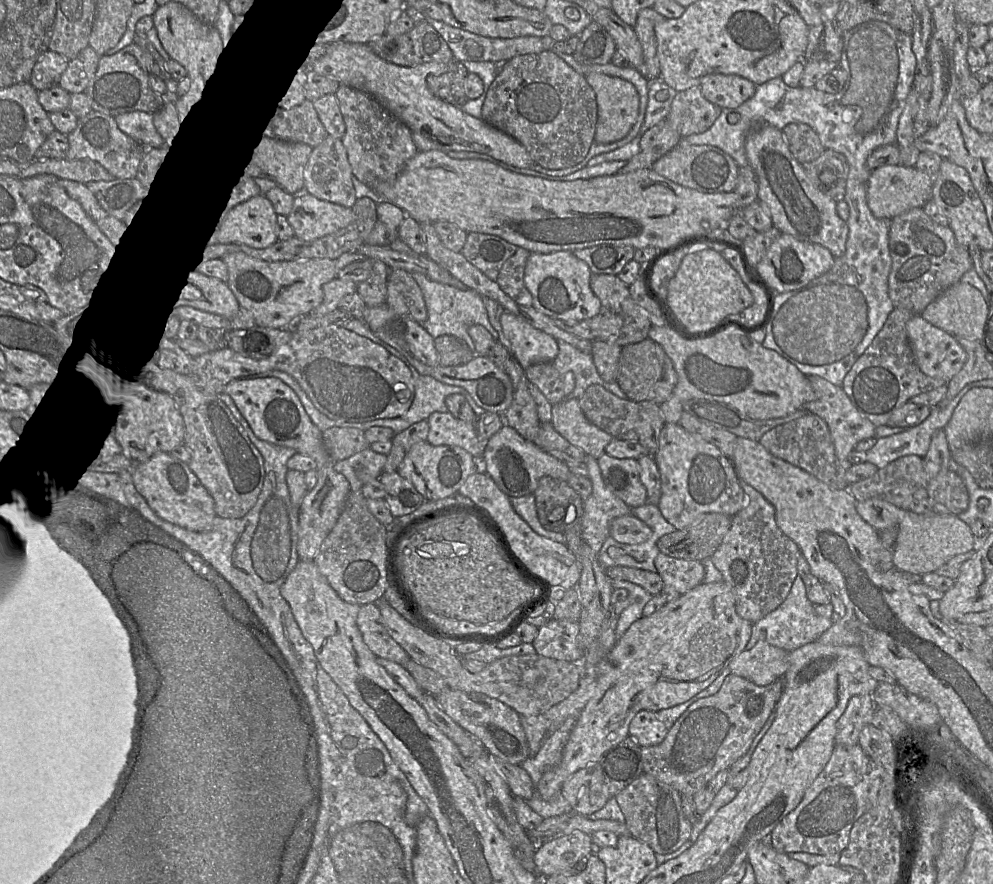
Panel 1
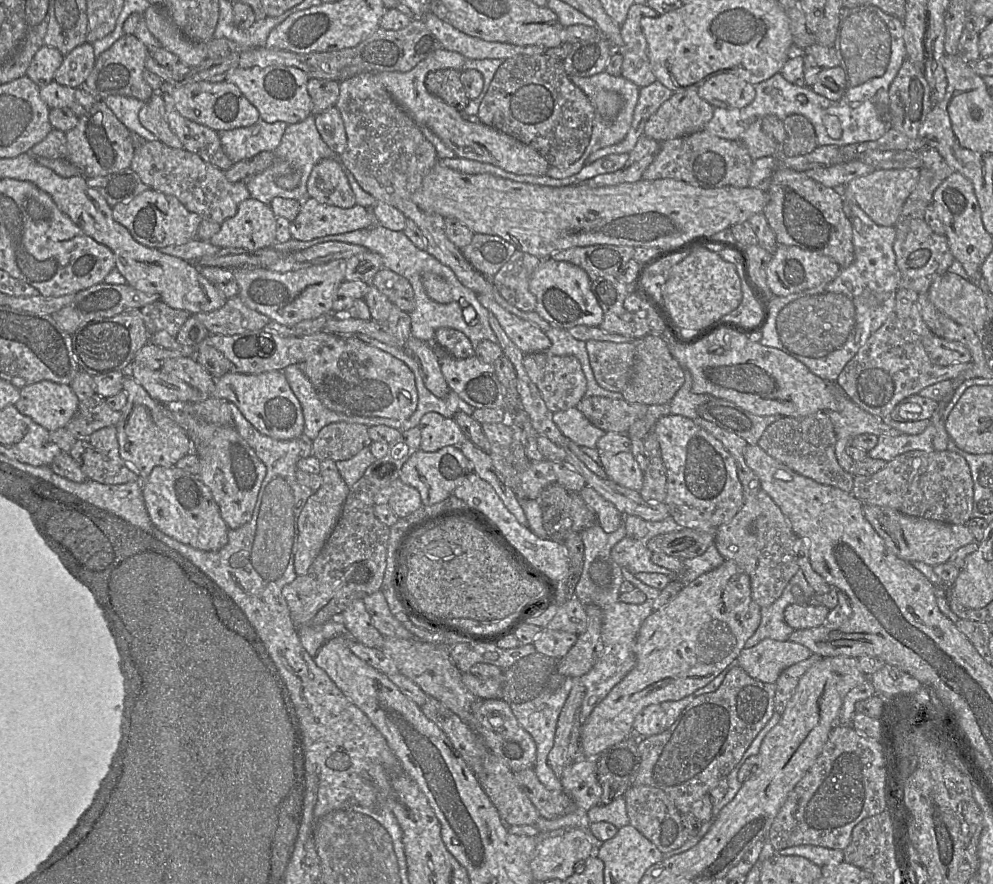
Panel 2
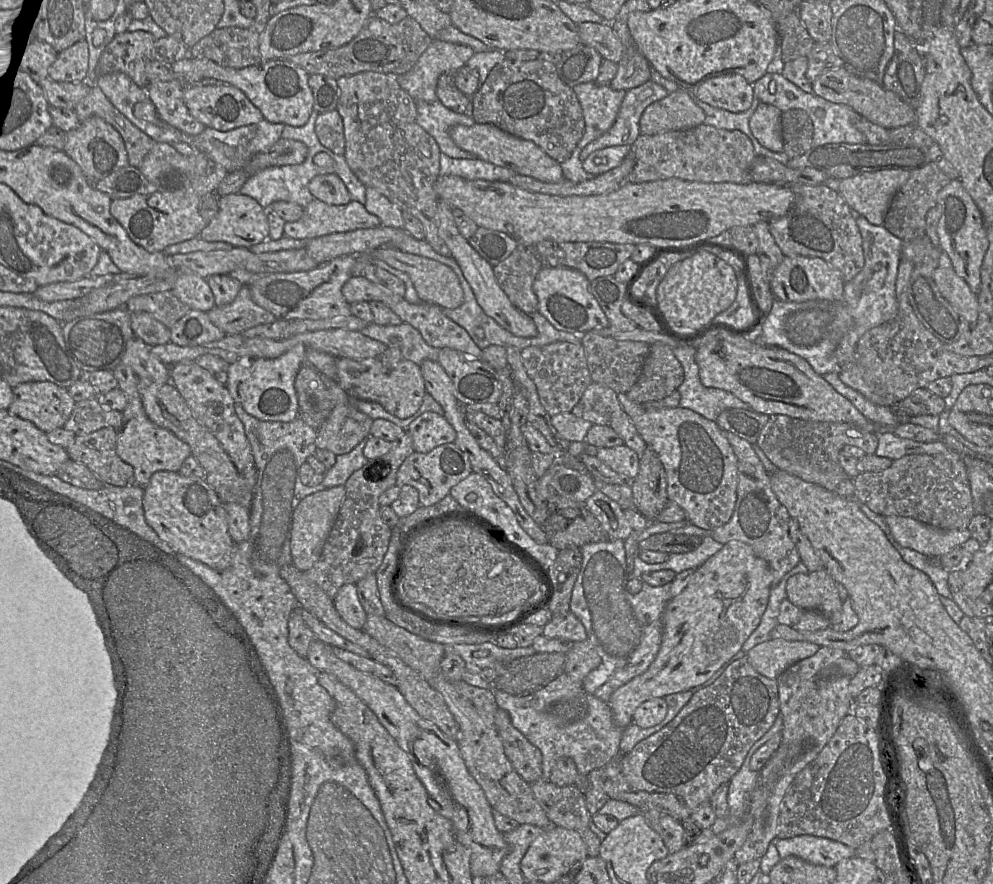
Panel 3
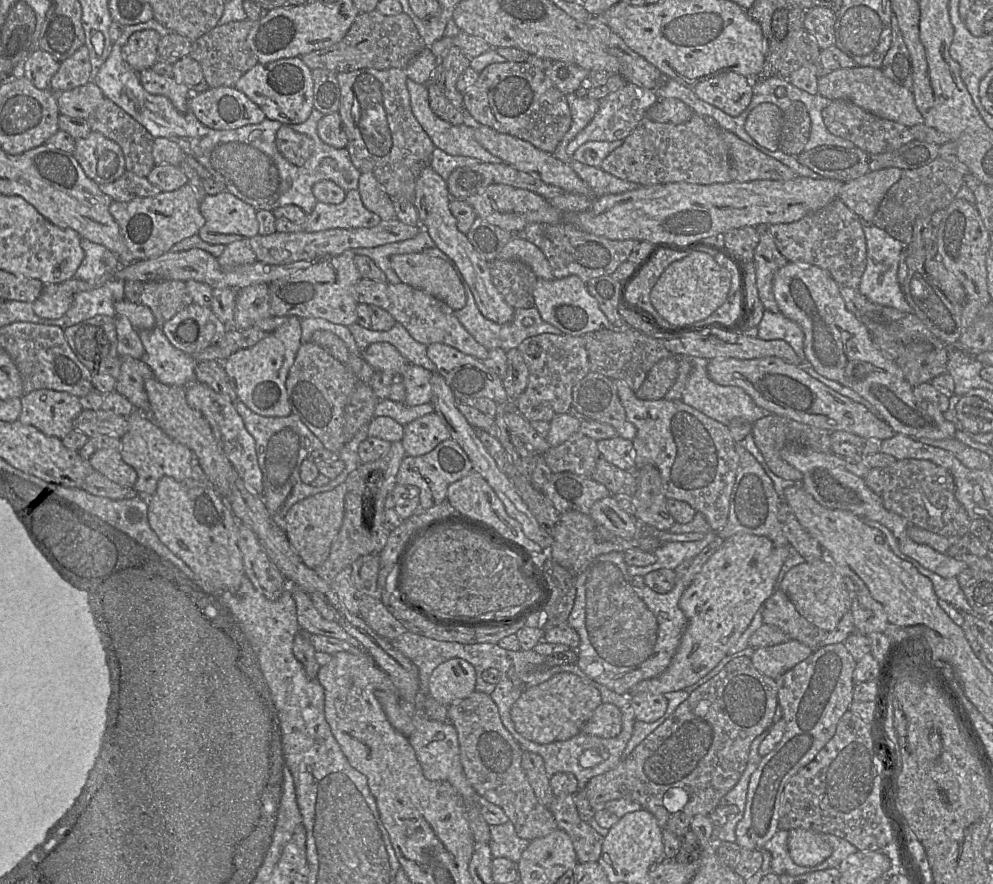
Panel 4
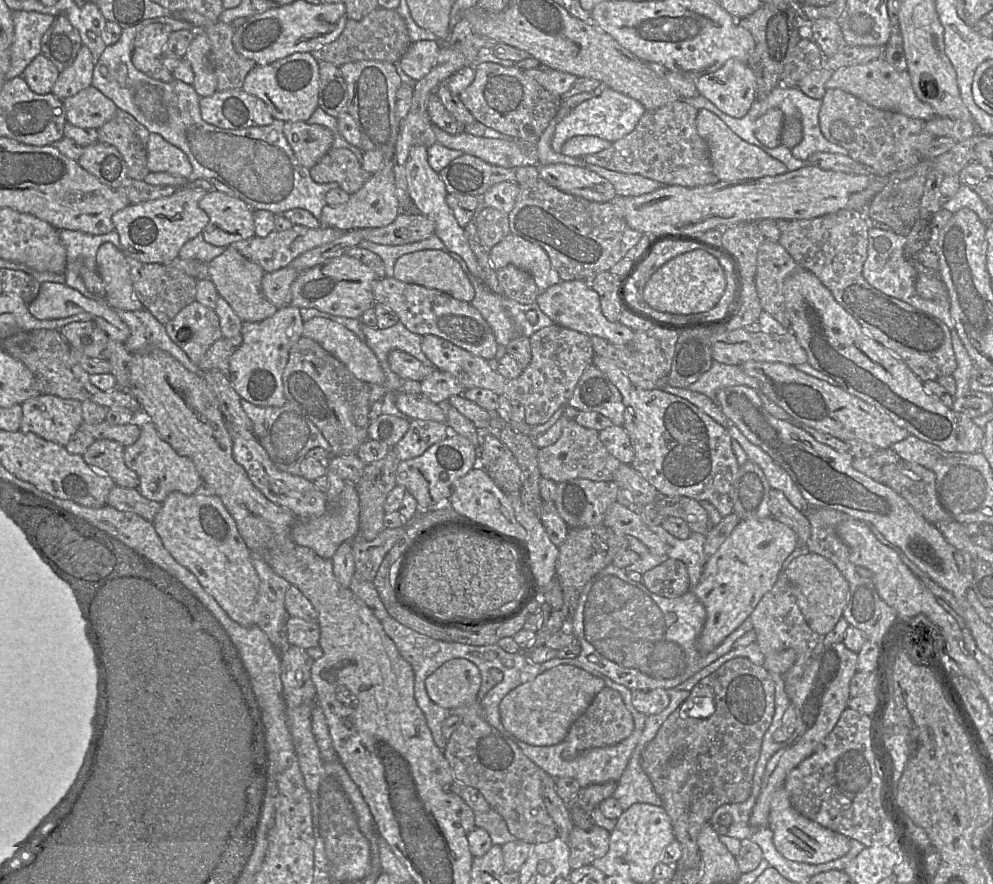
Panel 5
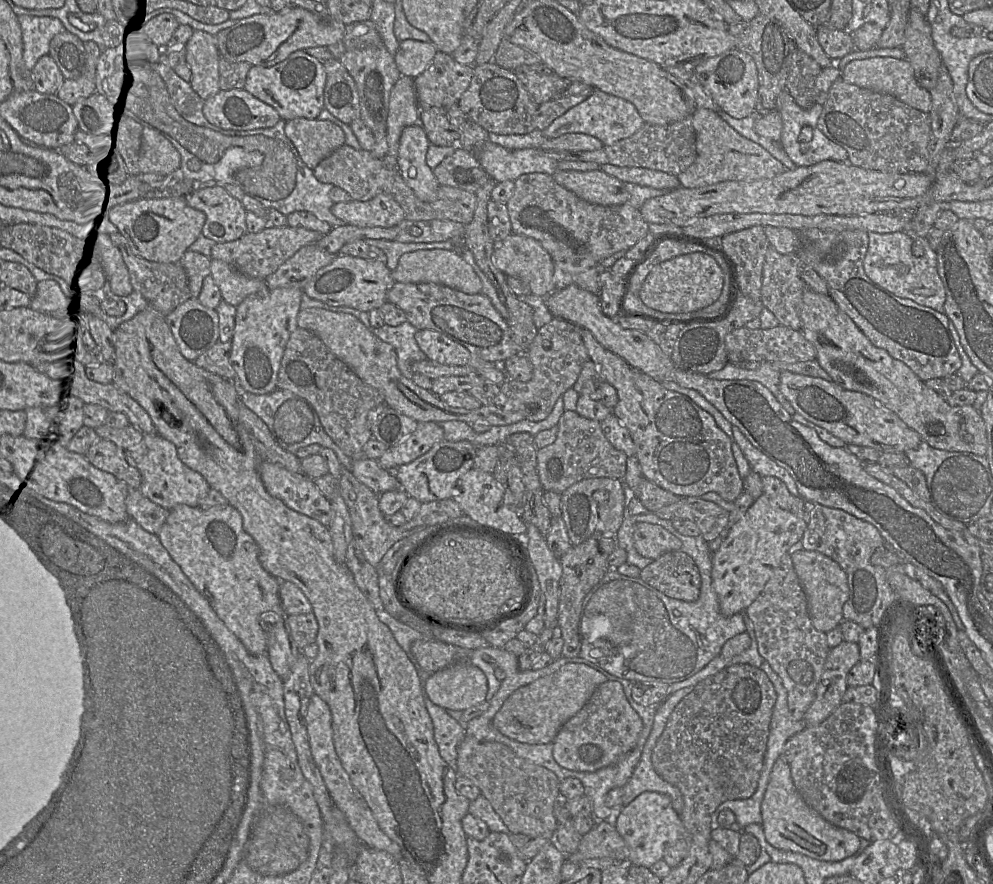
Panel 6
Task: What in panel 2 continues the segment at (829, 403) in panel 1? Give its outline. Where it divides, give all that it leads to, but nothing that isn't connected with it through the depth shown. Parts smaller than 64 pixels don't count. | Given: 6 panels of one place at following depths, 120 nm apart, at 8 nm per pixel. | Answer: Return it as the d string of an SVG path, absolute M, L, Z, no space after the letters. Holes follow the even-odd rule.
M835 382L828 383L829 390L837 401L837 410L827 412L836 434L836 458L840 466L848 473L855 463L847 454L846 448L851 440L860 434L879 436L898 436L900 431L884 423L875 416L856 405Z

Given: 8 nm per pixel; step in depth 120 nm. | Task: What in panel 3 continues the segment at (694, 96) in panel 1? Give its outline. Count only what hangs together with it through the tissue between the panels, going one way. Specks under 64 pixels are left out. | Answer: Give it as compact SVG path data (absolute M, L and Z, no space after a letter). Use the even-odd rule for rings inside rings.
M686 90L669 93L650 104L640 119L640 133L655 135L694 128L704 123L705 112Z

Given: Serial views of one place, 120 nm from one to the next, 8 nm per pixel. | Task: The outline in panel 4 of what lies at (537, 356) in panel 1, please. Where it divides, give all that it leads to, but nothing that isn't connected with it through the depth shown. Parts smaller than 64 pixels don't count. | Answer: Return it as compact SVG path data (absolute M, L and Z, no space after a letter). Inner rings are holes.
M430 165L425 167L415 185L414 205L419 215L420 226L427 230L436 247L455 262L482 315L498 324L509 323L513 320L514 308L507 304L495 287L490 273L490 262L474 248L466 234L459 231L457 220L449 208L450 200L447 182Z

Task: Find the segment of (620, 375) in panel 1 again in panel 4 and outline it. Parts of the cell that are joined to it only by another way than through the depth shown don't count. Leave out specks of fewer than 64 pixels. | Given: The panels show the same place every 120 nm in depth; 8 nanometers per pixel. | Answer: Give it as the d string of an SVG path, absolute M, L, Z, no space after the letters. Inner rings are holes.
M669 356L658 361L648 372L641 387L635 391L641 400L663 399L678 376L678 358Z

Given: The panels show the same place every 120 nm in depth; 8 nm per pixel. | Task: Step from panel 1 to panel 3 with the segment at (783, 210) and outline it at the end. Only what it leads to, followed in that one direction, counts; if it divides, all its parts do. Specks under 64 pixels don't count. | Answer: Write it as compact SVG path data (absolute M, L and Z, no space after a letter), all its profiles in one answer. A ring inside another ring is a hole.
M792 184L794 202L787 213L769 221L769 230L776 244L787 257L818 257L838 269L845 282L851 281L864 266L862 237L855 211L848 206L839 192L825 184Z

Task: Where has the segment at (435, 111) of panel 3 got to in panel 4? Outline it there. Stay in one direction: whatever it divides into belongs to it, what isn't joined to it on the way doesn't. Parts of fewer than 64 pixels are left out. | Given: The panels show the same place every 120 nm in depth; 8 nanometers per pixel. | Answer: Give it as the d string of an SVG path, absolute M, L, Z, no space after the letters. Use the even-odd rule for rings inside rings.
M407 79L412 112L435 147L453 156L468 156L482 162L503 163L502 160L485 148L474 138L476 128L452 125L438 117L430 108L428 84L419 84Z

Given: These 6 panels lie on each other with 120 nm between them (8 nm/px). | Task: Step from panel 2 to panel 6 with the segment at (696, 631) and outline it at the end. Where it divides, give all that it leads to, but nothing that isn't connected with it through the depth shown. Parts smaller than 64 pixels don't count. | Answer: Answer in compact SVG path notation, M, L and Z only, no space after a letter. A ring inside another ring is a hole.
M762 494L748 508L744 516L729 530L719 549L712 553L713 589L719 600L720 611L724 616L743 613L762 592L771 578L782 556L797 541L801 540L807 528L808 517L799 517L775 505L766 494Z

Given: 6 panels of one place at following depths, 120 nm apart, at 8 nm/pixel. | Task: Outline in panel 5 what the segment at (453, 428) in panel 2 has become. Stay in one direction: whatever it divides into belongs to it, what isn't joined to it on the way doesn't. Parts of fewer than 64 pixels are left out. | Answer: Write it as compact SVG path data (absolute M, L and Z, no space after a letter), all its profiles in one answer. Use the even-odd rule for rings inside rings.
M410 419L407 432L391 450L401 461L413 459L422 455L434 443L447 438L450 433L445 422Z

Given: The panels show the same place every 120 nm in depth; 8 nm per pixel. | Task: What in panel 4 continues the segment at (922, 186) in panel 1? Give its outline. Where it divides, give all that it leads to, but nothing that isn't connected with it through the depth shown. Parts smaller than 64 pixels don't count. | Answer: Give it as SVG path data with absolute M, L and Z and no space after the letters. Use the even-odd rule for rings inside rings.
M883 168L843 183L838 198L862 221L872 223L877 209L889 188L903 174L902 169Z

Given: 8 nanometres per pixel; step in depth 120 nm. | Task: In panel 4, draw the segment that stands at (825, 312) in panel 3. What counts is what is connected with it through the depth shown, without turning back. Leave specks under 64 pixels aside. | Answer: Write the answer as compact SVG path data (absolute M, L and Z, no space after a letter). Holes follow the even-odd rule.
M862 221L862 224L866 239L866 267L859 285L860 292L876 304L914 314L913 309L905 299L897 276L900 253L905 244L872 223ZM765 310L757 327L758 338L784 340L794 349L803 364L808 364L804 352L804 334L796 322L788 319L781 312L773 313Z

